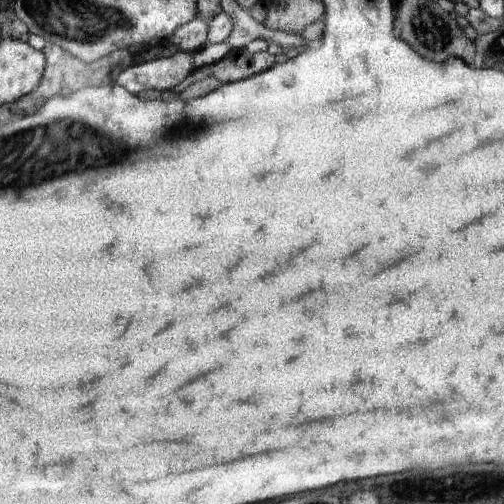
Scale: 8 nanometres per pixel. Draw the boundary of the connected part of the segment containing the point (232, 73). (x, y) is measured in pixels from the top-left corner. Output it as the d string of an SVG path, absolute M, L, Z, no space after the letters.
M246 48L232 49L223 59L220 59L220 62L199 69L194 68L188 78L171 91L180 94L191 84L200 82L208 76L214 76L222 84L228 84L260 74L264 70L270 70L274 63L274 56L270 55L268 51L249 54Z

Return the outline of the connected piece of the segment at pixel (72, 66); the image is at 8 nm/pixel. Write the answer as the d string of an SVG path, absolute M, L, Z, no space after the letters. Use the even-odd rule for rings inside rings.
M51 42L45 43L41 51L44 53L46 64L38 88L28 94L28 96L23 96L20 100L6 106L10 108L10 112L16 117L32 116L46 100L50 100L54 96L60 96L62 90L66 90L66 88L72 90L72 92L78 92L78 90L82 90L82 88L87 86L104 87L112 85L123 70L134 65L132 54L126 48L111 52L108 56L91 63L82 62L79 58L72 56L67 50L62 50L60 46Z

